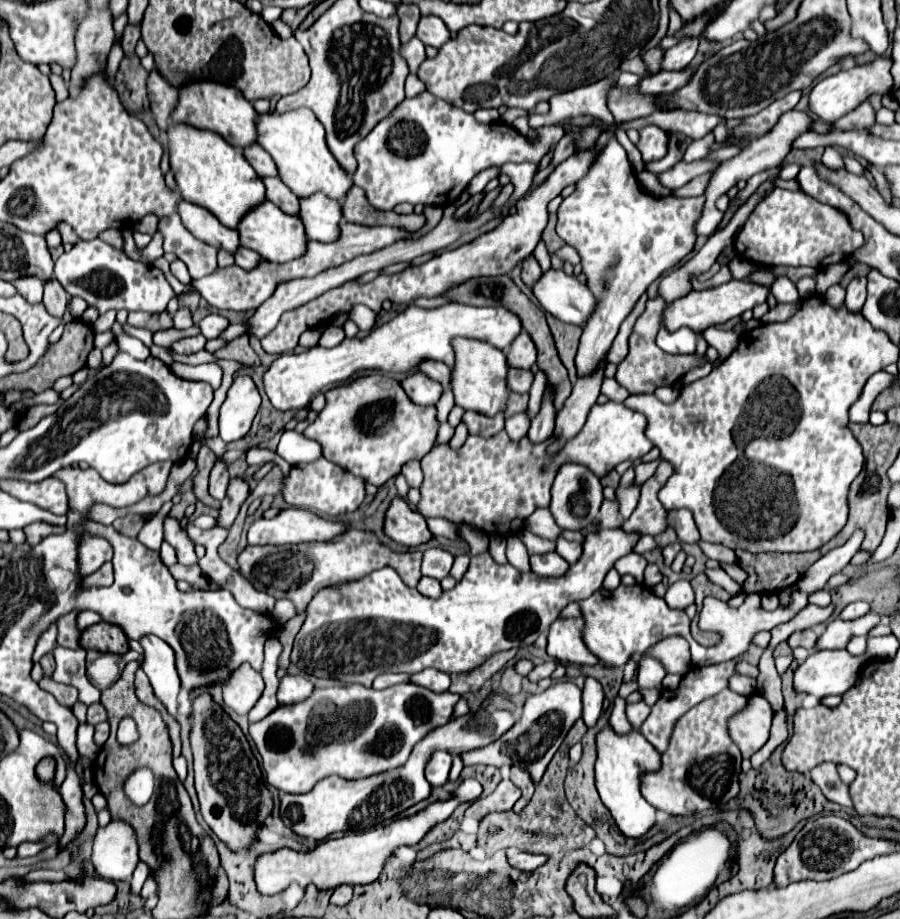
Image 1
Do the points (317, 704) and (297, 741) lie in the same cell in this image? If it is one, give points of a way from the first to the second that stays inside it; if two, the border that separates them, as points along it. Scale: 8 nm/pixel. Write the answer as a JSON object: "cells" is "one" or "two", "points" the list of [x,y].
{"cells":"one","points":[[307,706]]}

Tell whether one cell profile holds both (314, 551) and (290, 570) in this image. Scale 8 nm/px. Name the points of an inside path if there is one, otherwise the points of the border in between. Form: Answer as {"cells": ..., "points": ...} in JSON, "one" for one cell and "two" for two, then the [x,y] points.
{"cells":"one","points":[[298,556]]}

